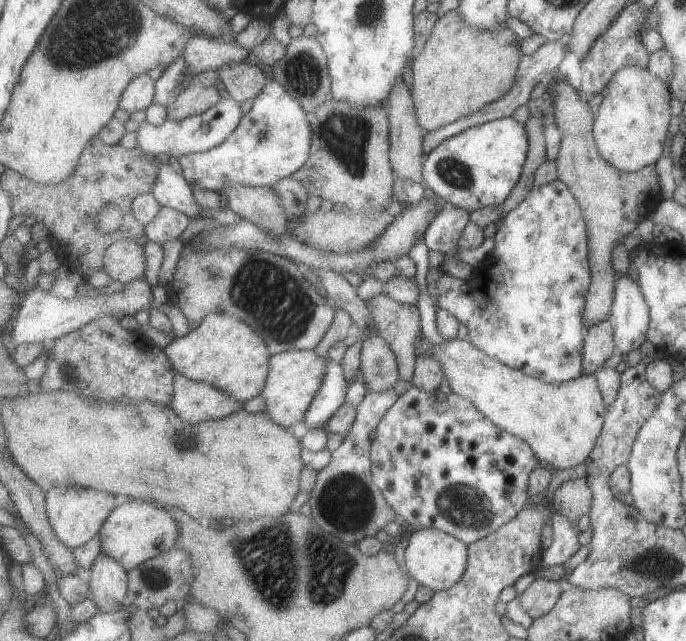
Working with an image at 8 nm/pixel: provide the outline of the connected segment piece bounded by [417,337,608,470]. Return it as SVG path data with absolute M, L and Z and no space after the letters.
M424 338L417 348L420 355L433 355L443 364L452 390L473 401L495 425L506 432L513 433L525 440L534 451L541 464L546 464L554 470L572 468L584 463L596 444L603 429L607 407L595 375L582 374L578 378L558 383L545 383L535 379L525 372L504 364L497 358L487 355L477 345L468 339L447 339L443 345L435 346Z

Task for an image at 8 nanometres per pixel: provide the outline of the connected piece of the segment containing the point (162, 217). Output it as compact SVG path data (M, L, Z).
M164 207L154 222L147 226L147 233L152 241L166 244L172 242L190 228L192 217L175 208Z

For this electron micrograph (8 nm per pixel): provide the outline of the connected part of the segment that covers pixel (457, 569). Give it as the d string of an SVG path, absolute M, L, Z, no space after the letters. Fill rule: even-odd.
M416 528L406 549L406 571L420 585L435 591L447 591L456 586L466 574L469 566L469 549L461 538L439 528Z

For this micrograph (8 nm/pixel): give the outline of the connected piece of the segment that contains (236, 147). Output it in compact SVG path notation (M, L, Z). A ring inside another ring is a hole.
M274 76L270 80L265 91L255 101L253 109L244 115L238 130L224 144L205 153L178 157L186 178L192 184L196 184L196 186L200 184L206 190L218 193L224 191L227 186L233 187L234 185L274 186L285 178L293 177L310 160L313 151L314 130L312 130L312 122L308 118L308 111L301 100L292 96L291 92Z

